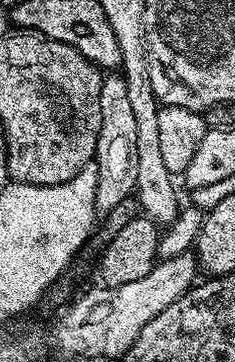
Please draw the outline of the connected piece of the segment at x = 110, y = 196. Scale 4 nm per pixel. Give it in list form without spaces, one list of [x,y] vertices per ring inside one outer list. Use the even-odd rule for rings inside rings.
[[[110,74],[103,79],[100,112],[100,134],[93,163],[98,165],[98,208],[108,213],[124,198],[135,195],[136,174],[140,170],[140,161],[136,155],[136,118],[133,117],[126,80],[121,75]]]

